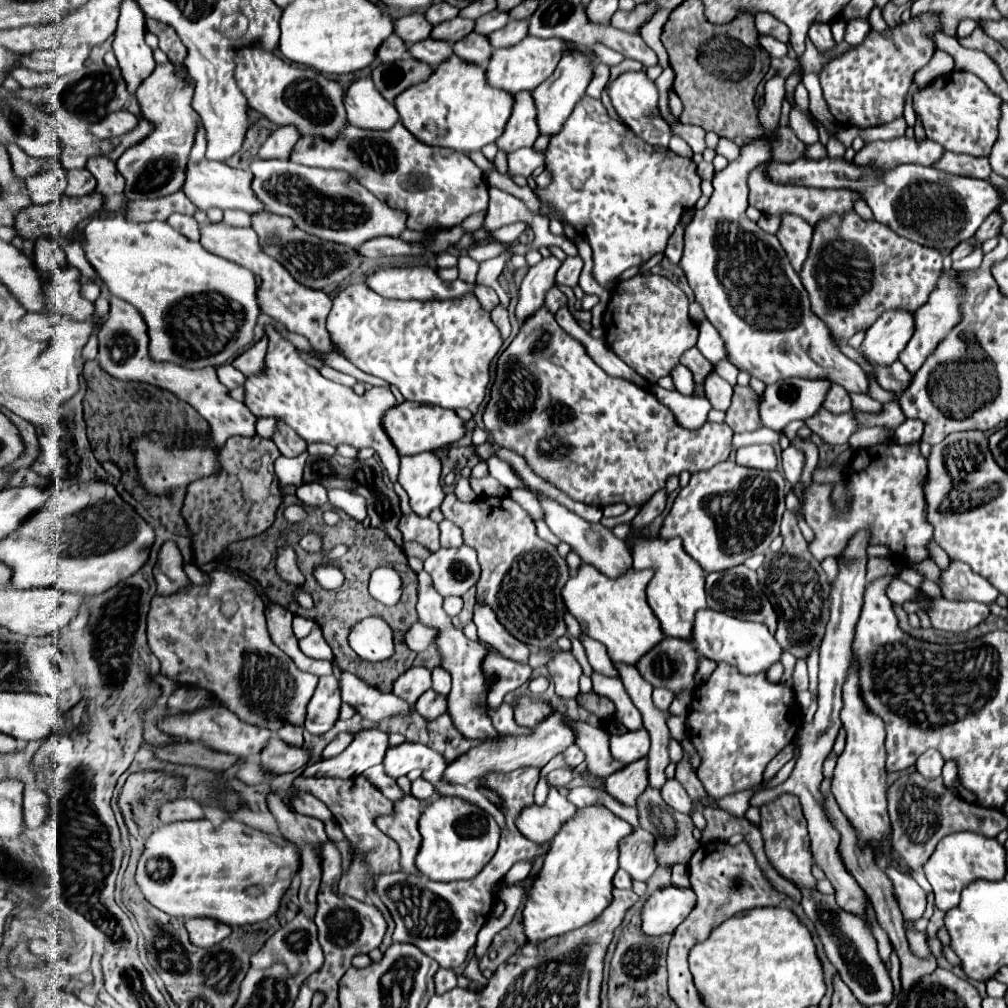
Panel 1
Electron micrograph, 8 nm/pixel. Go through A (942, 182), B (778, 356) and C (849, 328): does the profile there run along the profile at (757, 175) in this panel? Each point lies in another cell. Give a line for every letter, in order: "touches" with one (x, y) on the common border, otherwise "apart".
A: touches (807, 186)
B: touches (747, 180)
C: touches (831, 214)

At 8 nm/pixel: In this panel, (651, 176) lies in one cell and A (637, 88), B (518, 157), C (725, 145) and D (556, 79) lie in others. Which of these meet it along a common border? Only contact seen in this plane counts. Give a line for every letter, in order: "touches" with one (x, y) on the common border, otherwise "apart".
A: touches (641, 138)
B: touches (545, 159)
C: apart
D: touches (567, 116)

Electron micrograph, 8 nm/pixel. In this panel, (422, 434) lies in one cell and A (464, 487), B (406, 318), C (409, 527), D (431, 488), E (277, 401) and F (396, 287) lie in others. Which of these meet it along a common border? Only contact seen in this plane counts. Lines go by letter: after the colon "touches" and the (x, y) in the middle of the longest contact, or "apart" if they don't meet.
A: apart
B: touches (430, 403)
C: apart
D: touches (418, 453)
E: touches (387, 434)
F: apart

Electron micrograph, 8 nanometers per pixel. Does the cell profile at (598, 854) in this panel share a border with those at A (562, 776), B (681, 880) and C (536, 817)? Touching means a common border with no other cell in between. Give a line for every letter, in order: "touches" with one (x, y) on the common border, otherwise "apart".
A: apart
B: apart
C: touches (563, 823)

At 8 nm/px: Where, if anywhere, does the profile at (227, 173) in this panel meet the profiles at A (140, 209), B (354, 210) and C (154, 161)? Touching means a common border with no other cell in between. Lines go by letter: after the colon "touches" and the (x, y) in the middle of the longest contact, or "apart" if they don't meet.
A: touches (190, 199)
B: touches (255, 192)
C: touches (185, 176)

